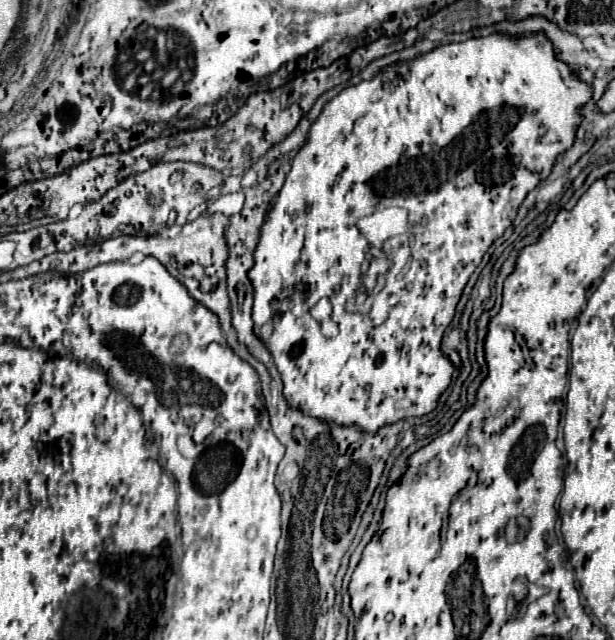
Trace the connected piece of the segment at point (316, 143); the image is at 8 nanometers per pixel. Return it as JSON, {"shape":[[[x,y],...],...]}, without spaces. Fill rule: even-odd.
{"shape":[[[539,33],[533,37],[523,37],[523,39],[507,39],[503,35],[489,35],[489,37],[479,37],[479,39],[469,39],[463,43],[451,43],[451,45],[441,45],[433,49],[431,53],[397,63],[393,67],[387,67],[383,73],[379,73],[373,81],[361,81],[355,87],[343,89],[335,99],[331,99],[319,119],[313,123],[309,131],[307,143],[299,149],[299,153],[293,159],[291,171],[285,179],[285,185],[275,199],[265,225],[261,227],[261,239],[255,249],[255,267],[249,271],[249,279],[253,281],[255,287],[255,303],[253,303],[253,323],[255,323],[255,333],[259,339],[263,339],[265,347],[271,351],[271,357],[279,369],[279,375],[283,379],[283,395],[291,403],[291,407],[299,407],[303,413],[327,419],[337,425],[357,425],[363,431],[377,431],[379,427],[387,423],[395,423],[403,417],[413,417],[413,415],[427,415],[429,411],[435,409],[439,395],[449,387],[451,383],[451,373],[453,365],[447,361],[447,357],[441,355],[441,337],[443,331],[447,329],[455,305],[461,297],[461,291],[475,271],[477,263],[485,255],[485,251],[491,247],[491,243],[503,235],[503,231],[513,223],[519,205],[523,203],[525,195],[539,183],[543,181],[565,149],[571,147],[575,139],[575,129],[581,123],[579,117],[579,107],[591,99],[591,87],[587,83],[575,79],[571,75],[571,69],[555,59],[551,43]],[[387,207],[405,207],[411,211],[411,225],[413,225],[413,243],[411,248],[409,242],[401,242],[401,239],[408,238],[407,233],[393,235],[383,244],[387,252],[393,256],[393,264],[385,272],[385,287],[381,289],[379,295],[373,301],[373,307],[369,309],[367,315],[361,313],[351,313],[345,309],[345,303],[355,297],[357,287],[361,285],[361,265],[365,261],[365,253],[369,244],[367,237],[357,227],[357,221],[365,215],[383,211]],[[329,297],[333,303],[333,321],[339,325],[339,335],[335,339],[325,339],[321,335],[321,325],[311,317],[311,307],[321,299]]]}

